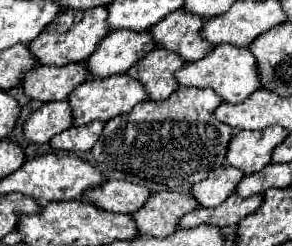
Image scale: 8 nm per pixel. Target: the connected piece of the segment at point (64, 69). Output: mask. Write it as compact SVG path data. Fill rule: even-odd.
M86 62L66 64L66 66L36 66L24 76L22 88L26 96L42 102L66 100L74 88L90 78Z

